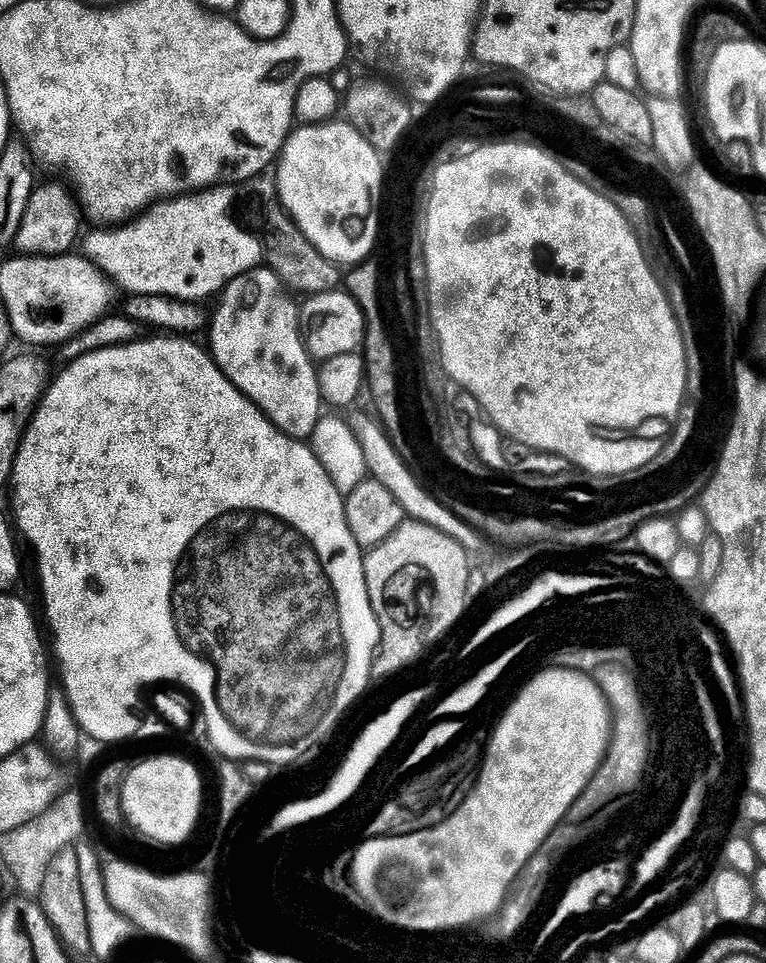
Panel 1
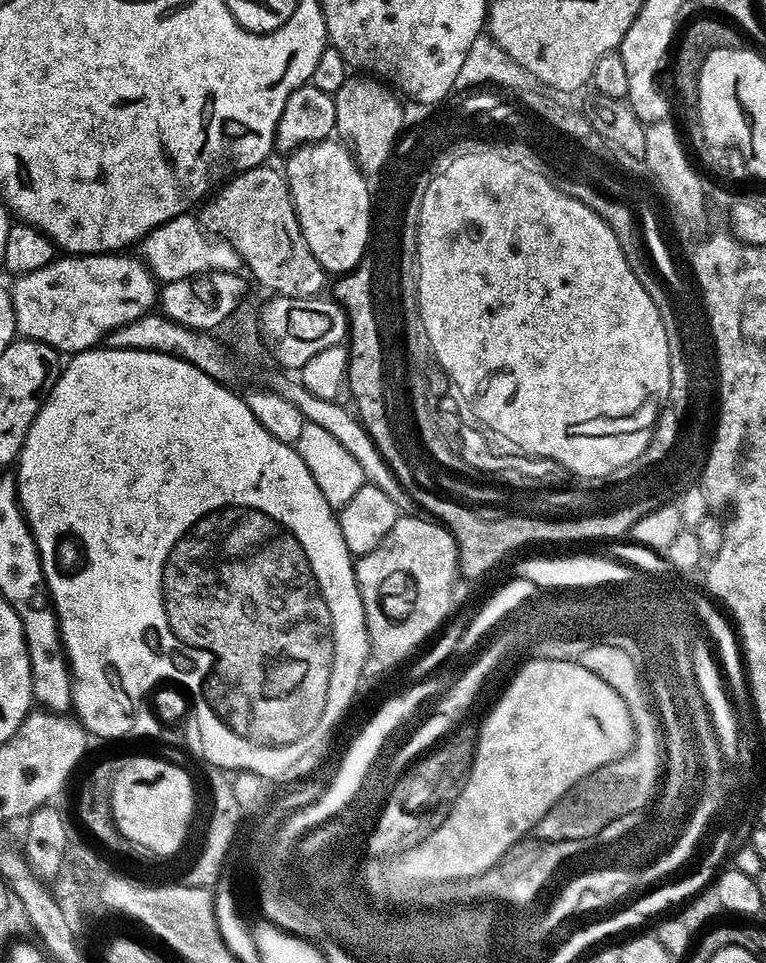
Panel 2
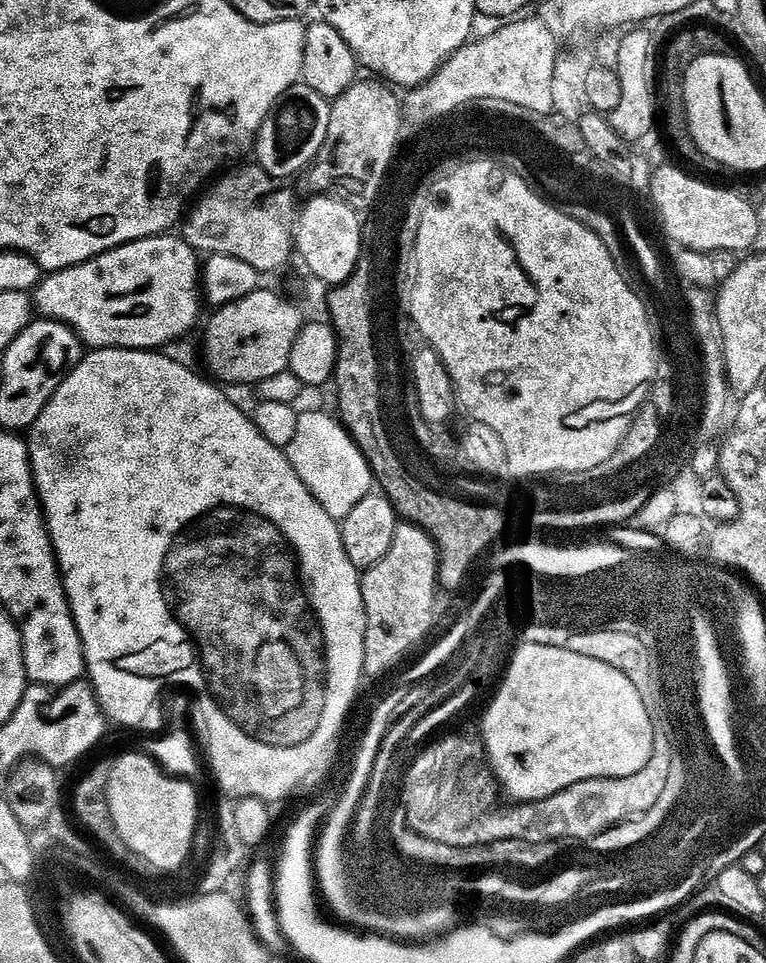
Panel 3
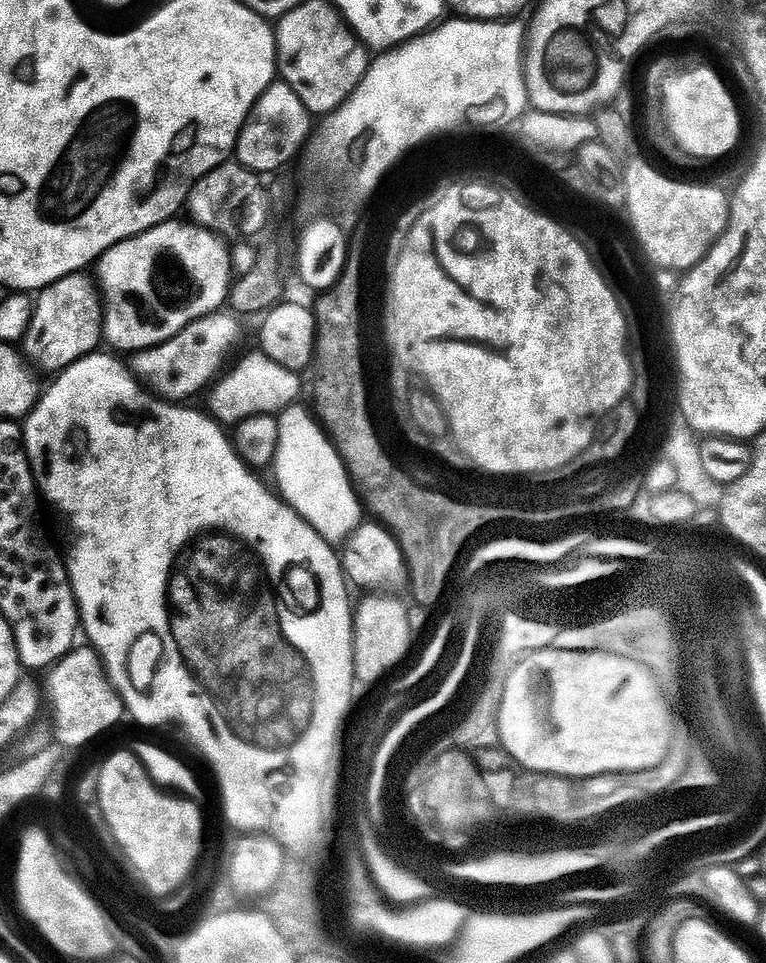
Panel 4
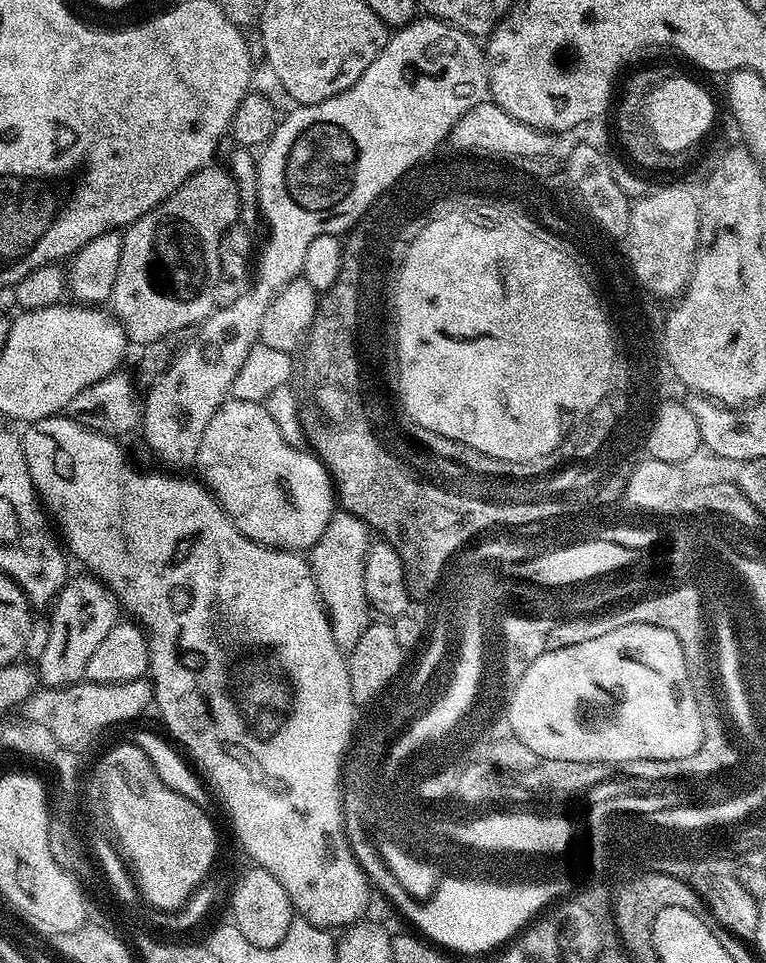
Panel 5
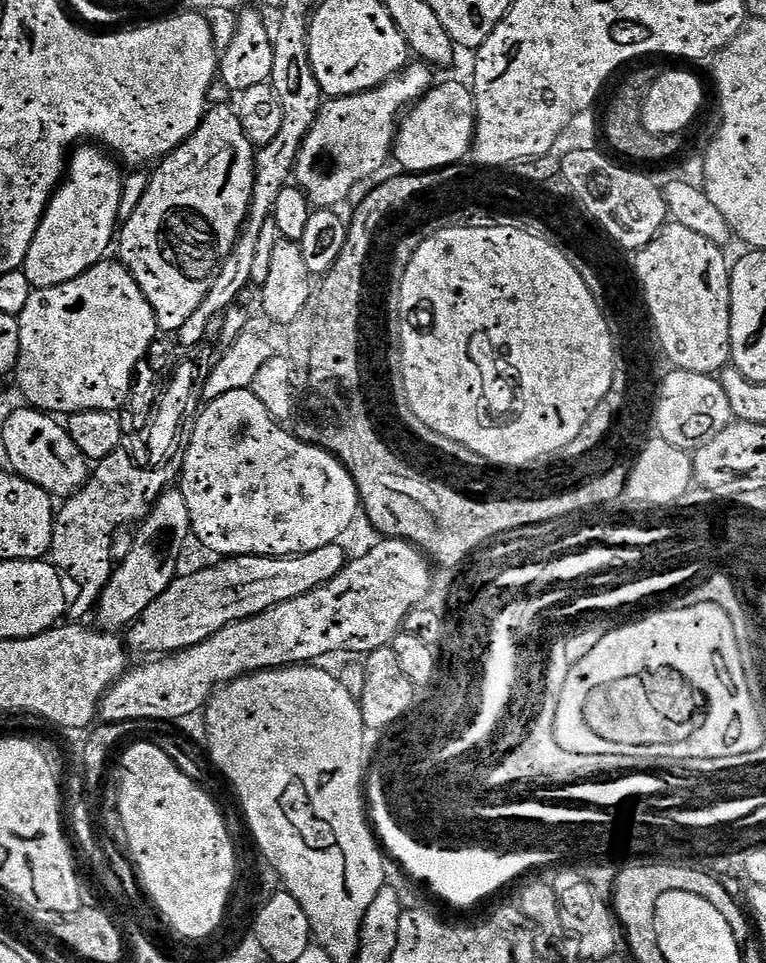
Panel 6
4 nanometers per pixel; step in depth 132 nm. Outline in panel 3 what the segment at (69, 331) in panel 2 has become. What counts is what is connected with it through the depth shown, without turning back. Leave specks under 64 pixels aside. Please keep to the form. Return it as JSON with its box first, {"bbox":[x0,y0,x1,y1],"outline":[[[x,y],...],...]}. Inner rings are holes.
{"bbox":[34,234,202,350],"outline":[[[165,234],[162,236],[148,236],[145,240],[135,240],[129,244],[123,244],[121,248],[111,248],[109,252],[104,252],[100,256],[95,256],[85,264],[76,264],[72,268],[67,268],[61,272],[49,272],[41,279],[34,289],[34,308],[43,319],[57,320],[68,325],[76,331],[80,338],[80,343],[89,349],[98,348],[134,348],[137,350],[160,350],[163,344],[168,344],[171,340],[176,340],[179,336],[190,331],[196,324],[196,319],[200,316],[200,306],[202,307],[201,293],[201,269],[202,264],[197,253],[193,252],[183,238],[176,234]]]}

